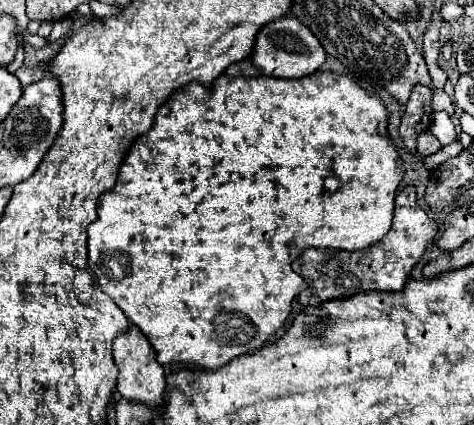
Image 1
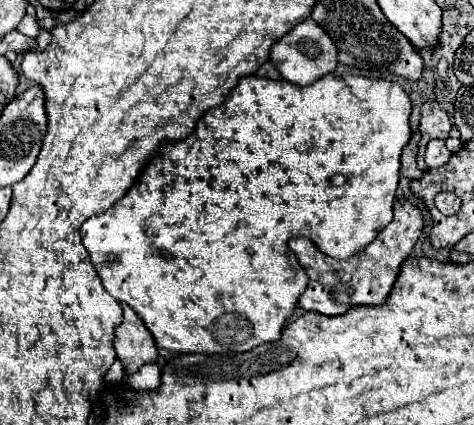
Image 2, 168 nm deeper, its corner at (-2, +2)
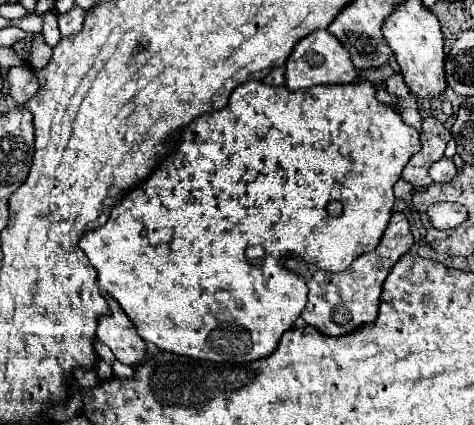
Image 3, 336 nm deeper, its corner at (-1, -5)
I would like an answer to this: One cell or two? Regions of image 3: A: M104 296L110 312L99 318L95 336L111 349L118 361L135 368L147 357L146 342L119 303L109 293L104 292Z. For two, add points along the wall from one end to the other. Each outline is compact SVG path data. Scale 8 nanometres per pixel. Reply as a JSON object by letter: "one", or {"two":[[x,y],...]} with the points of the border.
{"A":"one"}

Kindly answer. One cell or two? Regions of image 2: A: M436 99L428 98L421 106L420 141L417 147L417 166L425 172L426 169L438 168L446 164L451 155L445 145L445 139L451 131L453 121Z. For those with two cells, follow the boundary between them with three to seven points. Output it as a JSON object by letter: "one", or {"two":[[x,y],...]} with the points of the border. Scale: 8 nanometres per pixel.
{"A":{"two":[[444,139],[433,138],[425,146],[423,159],[428,168]]}}

